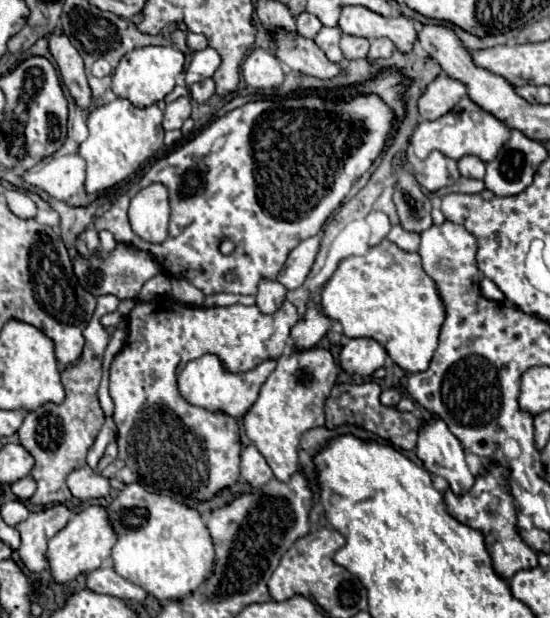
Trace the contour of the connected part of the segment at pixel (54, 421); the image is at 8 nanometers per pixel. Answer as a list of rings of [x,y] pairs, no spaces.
[[[100,296],[98,298],[94,316],[84,330],[84,338],[86,338],[84,352],[74,366],[68,366],[62,372],[62,384],[66,390],[64,402],[60,406],[44,404],[42,408],[28,412],[20,430],[18,430],[20,444],[36,460],[36,464],[30,472],[30,476],[38,484],[34,496],[30,498],[32,504],[38,504],[38,506],[56,504],[56,502],[64,504],[72,498],[72,494],[66,486],[66,476],[70,474],[70,470],[86,464],[86,454],[92,448],[92,444],[94,444],[94,440],[104,424],[104,412],[100,408],[96,392],[98,392],[98,384],[100,384],[100,376],[102,376],[102,354],[104,354],[106,344],[108,344],[108,334],[104,332],[100,318],[104,314],[114,312],[118,308],[118,302],[120,300],[116,296]]]

